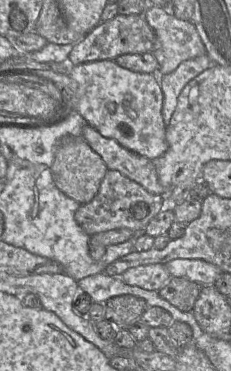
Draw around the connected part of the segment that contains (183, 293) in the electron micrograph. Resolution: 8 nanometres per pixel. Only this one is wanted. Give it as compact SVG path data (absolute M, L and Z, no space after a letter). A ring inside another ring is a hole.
M171 277L159 295L183 312L192 312L202 285L183 277Z

